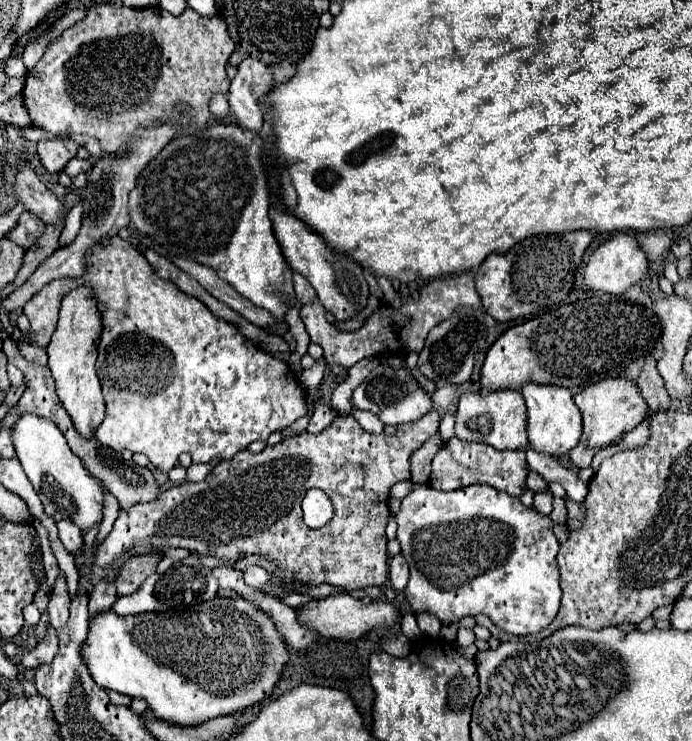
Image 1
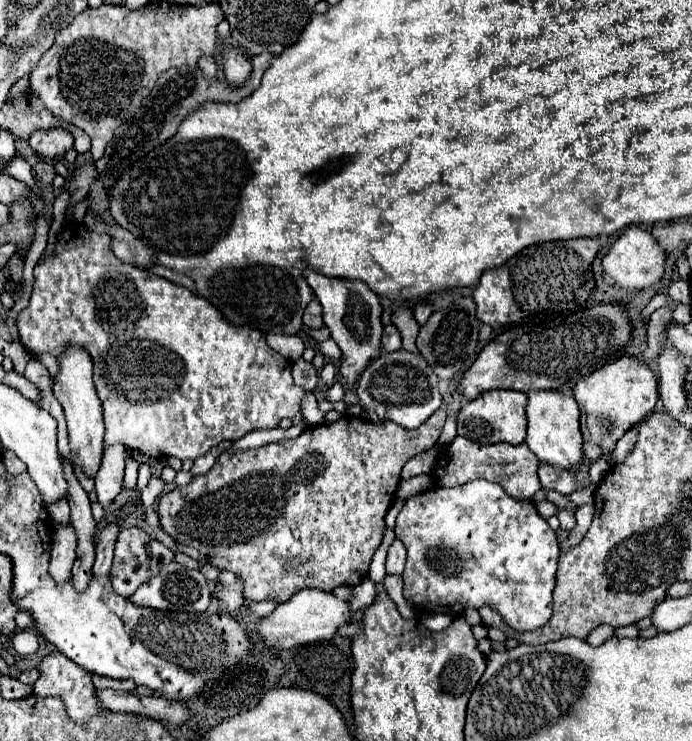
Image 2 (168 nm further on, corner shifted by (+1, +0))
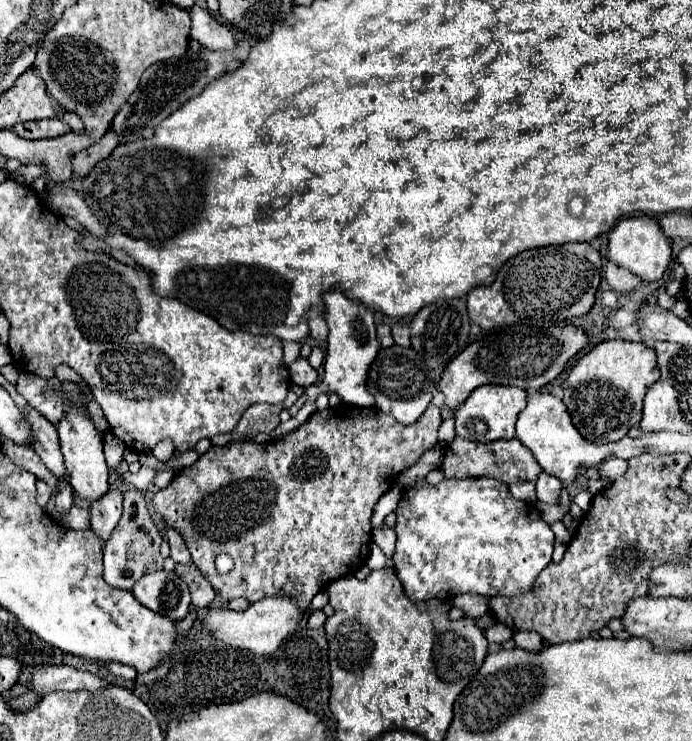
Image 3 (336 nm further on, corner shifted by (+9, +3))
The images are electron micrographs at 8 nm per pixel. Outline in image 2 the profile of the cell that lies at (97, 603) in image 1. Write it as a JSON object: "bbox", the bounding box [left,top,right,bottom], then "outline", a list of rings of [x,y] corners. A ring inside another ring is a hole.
{"bbox":[94,521,120,575],"outline":[[[110,521],[102,525],[102,531],[96,541],[96,561],[94,561],[94,575],[108,575],[114,555],[114,543],[120,533],[120,525],[116,521]]]}

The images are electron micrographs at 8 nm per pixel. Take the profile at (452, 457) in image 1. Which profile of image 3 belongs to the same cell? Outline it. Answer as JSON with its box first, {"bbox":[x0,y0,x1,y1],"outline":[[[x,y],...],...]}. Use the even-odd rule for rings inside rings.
{"bbox":[442,436,542,484],"outline":[[[460,436],[454,438],[454,442],[450,444],[450,448],[444,454],[444,462],[442,462],[442,472],[444,478],[468,478],[468,476],[490,476],[498,482],[504,484],[516,484],[516,482],[534,482],[538,478],[538,474],[542,472],[540,464],[534,460],[532,452],[518,440],[494,440],[488,444],[478,444],[478,442],[470,442],[464,440]]]}

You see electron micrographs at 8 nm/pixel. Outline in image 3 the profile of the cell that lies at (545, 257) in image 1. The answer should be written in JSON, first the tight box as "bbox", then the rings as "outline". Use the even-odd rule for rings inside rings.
{"bbox":[468,242,600,330],"outline":[[[570,242],[548,248],[532,248],[506,260],[494,284],[468,292],[468,314],[482,330],[510,326],[528,320],[534,326],[560,324],[590,312],[600,284],[600,252],[590,242]]]}

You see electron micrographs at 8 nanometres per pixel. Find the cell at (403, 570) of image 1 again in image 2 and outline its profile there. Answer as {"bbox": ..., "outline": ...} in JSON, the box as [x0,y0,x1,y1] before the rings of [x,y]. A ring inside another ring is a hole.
{"bbox":[386,539,406,575],"outline":[[[394,539],[394,543],[388,547],[388,557],[386,557],[386,573],[390,575],[400,575],[404,571],[406,563],[406,547],[400,539]]]}

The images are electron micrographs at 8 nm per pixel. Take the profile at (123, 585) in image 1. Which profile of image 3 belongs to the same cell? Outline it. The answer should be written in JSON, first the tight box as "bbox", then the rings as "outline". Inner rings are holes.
{"bbox":[104,490,164,590],"outline":[[[128,490],[124,492],[124,510],[118,526],[114,528],[110,540],[104,546],[104,580],[122,590],[132,590],[132,586],[150,572],[156,572],[162,568],[164,558],[160,554],[162,538],[148,514],[144,494],[140,490]]]}

